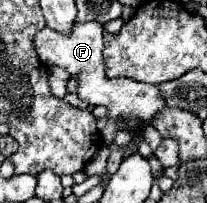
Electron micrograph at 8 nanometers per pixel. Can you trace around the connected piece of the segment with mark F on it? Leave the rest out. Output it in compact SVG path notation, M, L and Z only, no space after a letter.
M77 23L73 25L73 31L69 35L53 31L45 27L35 37L37 55L41 57L41 63L45 65L57 65L65 69L73 79L77 79L77 97L81 101L87 101L89 105L105 105L109 109L107 127L101 131L103 141L111 143L117 133L117 117L123 117L129 129L137 129L137 125L151 123L157 111L165 107L159 91L155 85L149 83L137 83L133 79L107 79L105 77L105 59L103 59L103 25L93 23Z

